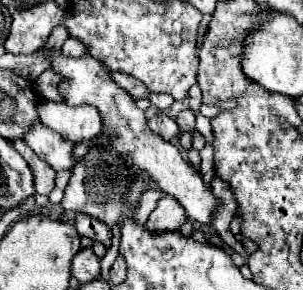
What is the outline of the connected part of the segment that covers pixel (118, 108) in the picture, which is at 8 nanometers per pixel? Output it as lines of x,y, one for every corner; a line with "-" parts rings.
54,52
52,70
66,78
64,82
60,82
60,92
64,94
68,106
90,104
98,108
104,118
104,132
112,132
112,148
120,154
126,154
130,162
136,168
144,170
162,192
174,196
184,206
188,218
196,220
202,226
212,224
214,210
220,206
220,200
212,194
212,188
202,180
202,174
182,158
180,150
174,144
150,132
144,112
136,106
132,96
110,78
110,72
102,66
102,62
98,62
90,54
84,54
82,58
70,58
62,52

